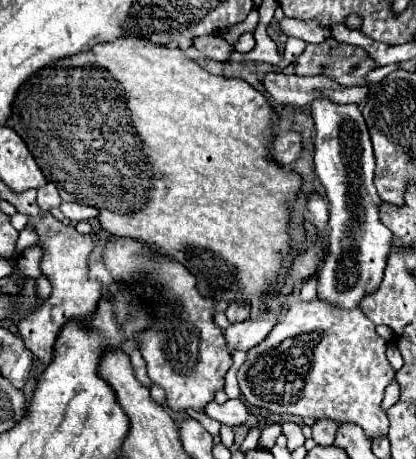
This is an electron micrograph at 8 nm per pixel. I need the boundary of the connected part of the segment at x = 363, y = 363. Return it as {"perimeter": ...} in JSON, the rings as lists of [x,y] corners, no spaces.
{"perimeter":[[[314,298],[310,302],[292,300],[286,316],[272,328],[270,336],[248,352],[248,360],[238,370],[242,396],[250,406],[258,406],[272,414],[296,414],[302,418],[332,418],[340,424],[358,424],[368,438],[386,436],[388,418],[380,408],[386,386],[394,380],[396,370],[386,360],[386,340],[378,336],[376,324],[360,310],[348,310],[328,300]]]}

